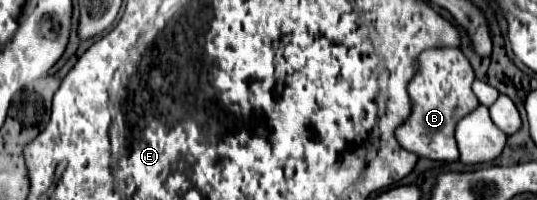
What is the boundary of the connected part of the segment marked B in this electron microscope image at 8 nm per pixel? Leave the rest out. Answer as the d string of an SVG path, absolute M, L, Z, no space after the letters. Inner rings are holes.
M435 48L425 50L417 60L417 76L409 84L409 96L413 100L413 114L409 120L397 128L395 136L399 144L423 158L455 162L459 160L459 150L455 142L457 122L477 108L479 100L471 86L475 82L475 72L469 60L457 48Z

